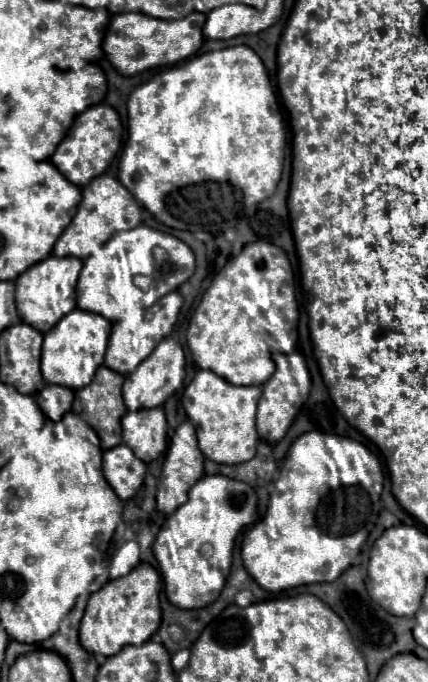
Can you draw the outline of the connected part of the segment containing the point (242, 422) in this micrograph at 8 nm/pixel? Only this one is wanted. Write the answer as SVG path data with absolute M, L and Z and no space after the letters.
M199 371L193 377L193 381L185 387L181 403L189 421L197 429L199 449L207 459L227 465L245 463L253 459L259 441L255 429L255 411L259 397L261 397L261 387L231 385L213 371Z

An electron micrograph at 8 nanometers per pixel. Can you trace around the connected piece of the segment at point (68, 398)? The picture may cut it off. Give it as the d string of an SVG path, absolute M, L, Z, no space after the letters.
M45 385L37 395L35 395L37 405L41 411L51 419L51 421L61 421L61 417L71 411L73 403L73 391L65 389L61 385Z

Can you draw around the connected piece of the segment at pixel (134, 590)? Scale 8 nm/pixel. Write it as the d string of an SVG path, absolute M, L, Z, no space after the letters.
M139 563L131 573L105 583L97 593L89 597L79 629L81 645L89 653L111 657L125 645L143 645L149 641L161 623L159 587L159 573L149 563Z

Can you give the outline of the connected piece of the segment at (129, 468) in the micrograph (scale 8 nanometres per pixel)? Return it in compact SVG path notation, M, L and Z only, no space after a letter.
M117 445L103 453L103 475L119 499L137 493L145 477L145 463L133 455L127 445Z

